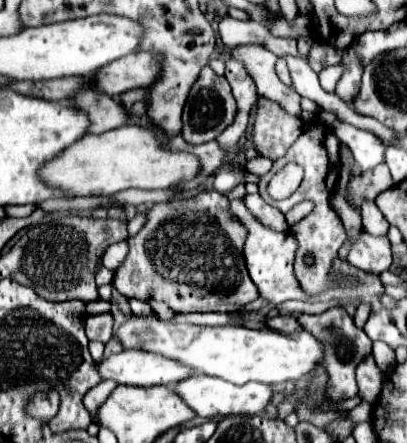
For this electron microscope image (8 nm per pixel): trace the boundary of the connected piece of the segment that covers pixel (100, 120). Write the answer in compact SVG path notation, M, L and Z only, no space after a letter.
M78 91L78 95L72 99L72 105L86 111L90 119L88 133L104 133L130 123L130 117L120 101L108 97L106 93Z

